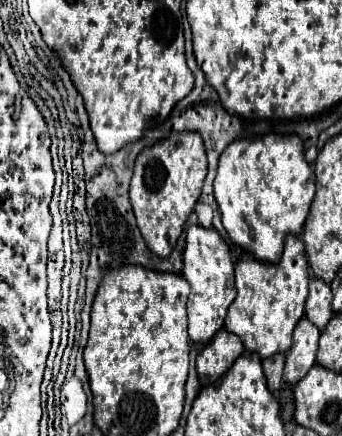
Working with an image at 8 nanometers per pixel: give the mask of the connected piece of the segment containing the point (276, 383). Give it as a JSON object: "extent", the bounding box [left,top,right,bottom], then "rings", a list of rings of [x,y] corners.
{"extent":[263,353,285,391],"rings":[[[275,353],[275,355],[267,357],[267,359],[263,359],[265,379],[267,379],[267,387],[269,387],[271,391],[279,391],[279,387],[281,387],[283,365],[285,365],[285,355],[283,355],[283,353]]]}

